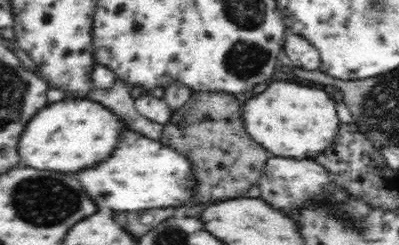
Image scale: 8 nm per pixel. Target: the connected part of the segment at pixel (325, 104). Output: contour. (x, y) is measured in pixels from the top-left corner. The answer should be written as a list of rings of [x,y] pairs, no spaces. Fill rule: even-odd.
[[[272,82],[266,90],[243,106],[243,119],[248,134],[271,156],[306,159],[322,154],[338,136],[340,120],[336,106],[324,90],[294,84],[294,82]]]

